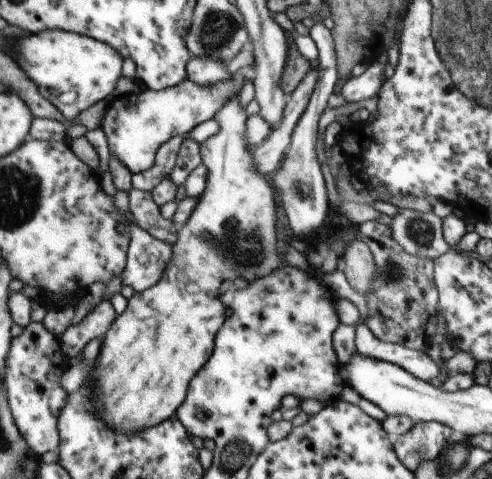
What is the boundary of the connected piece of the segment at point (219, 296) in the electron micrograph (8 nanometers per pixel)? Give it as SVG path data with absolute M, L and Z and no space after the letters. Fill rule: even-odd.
M235 94L212 118L217 122L219 131L198 144L200 163L207 168L205 188L198 196L197 205L181 229L177 242L173 244L167 268L157 284L143 292L133 293L126 300L125 310L115 316L100 339L99 351L91 369L93 372L90 370L88 376L91 382L95 382L95 374L99 374L101 404L93 408L93 414L99 416L107 428L119 434L131 436L143 428L166 421L173 410L186 400L189 381L207 362L213 348L213 336L231 314L231 305L227 302L227 282L235 282L239 274L247 274L248 283L255 282L259 276L273 272L277 266L287 266L283 262L283 246L279 246L279 242L283 242L283 230L279 230L279 210L283 210L283 206L279 206L279 192L273 184L273 177L267 178L268 174L261 176L255 170L253 152L256 147L245 148L247 114L251 114L251 110L247 110L243 94Z

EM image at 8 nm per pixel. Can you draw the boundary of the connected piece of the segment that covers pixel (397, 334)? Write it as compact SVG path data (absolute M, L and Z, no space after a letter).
M366 221L359 223L358 236L371 251L377 272L371 280L369 292L364 294L367 316L363 321L371 334L381 342L399 344L408 349L426 351L429 340L423 334L427 320L435 322L435 304L437 304L437 287L431 280L431 266L434 261L417 258L407 254L393 238L389 227L381 222Z

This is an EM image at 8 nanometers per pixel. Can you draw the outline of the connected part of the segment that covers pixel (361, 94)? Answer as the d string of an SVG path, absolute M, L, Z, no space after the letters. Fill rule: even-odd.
M378 62L368 63L359 76L349 76L336 89L345 102L359 102L377 95L383 82L383 65Z

